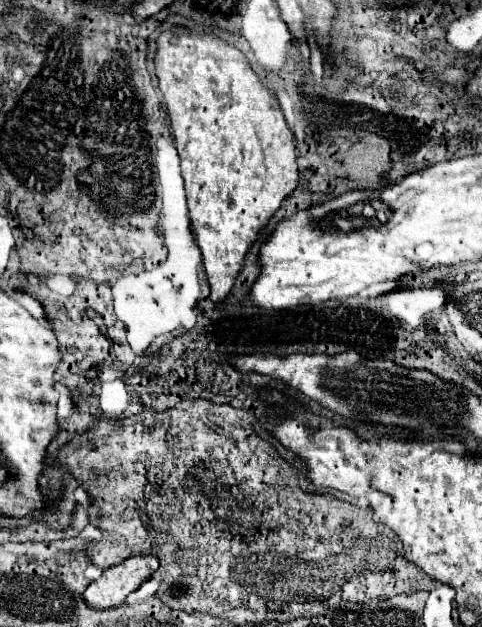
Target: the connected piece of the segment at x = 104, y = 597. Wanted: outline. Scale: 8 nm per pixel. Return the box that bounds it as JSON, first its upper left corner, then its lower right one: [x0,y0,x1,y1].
[84,555,158,609]

